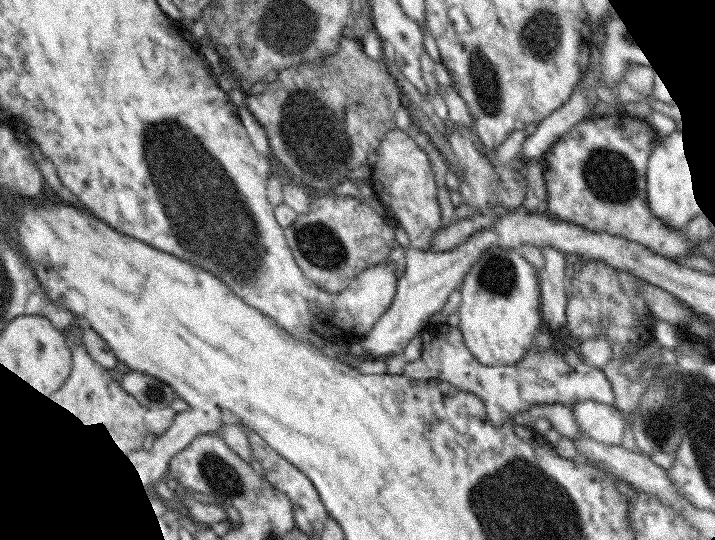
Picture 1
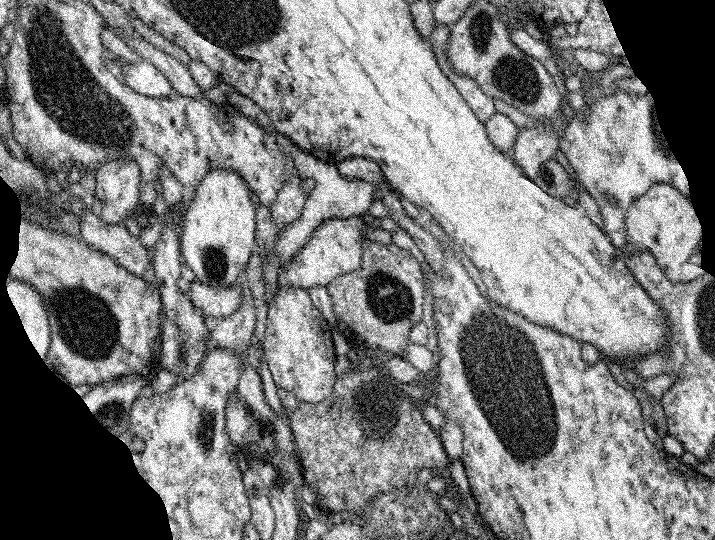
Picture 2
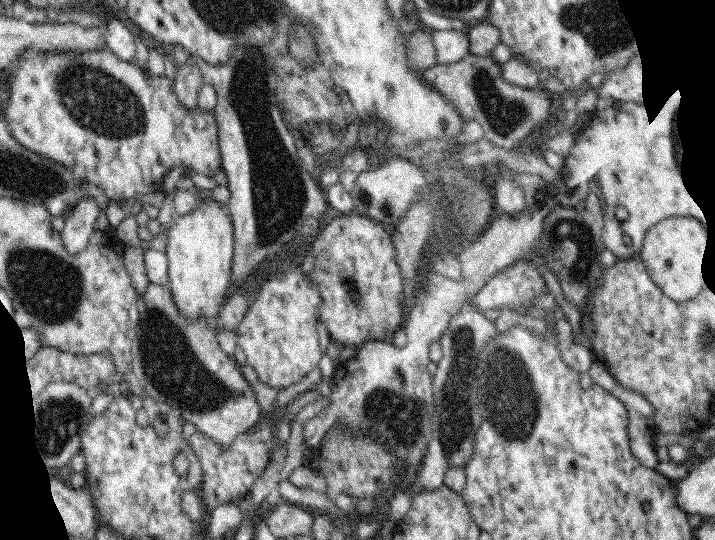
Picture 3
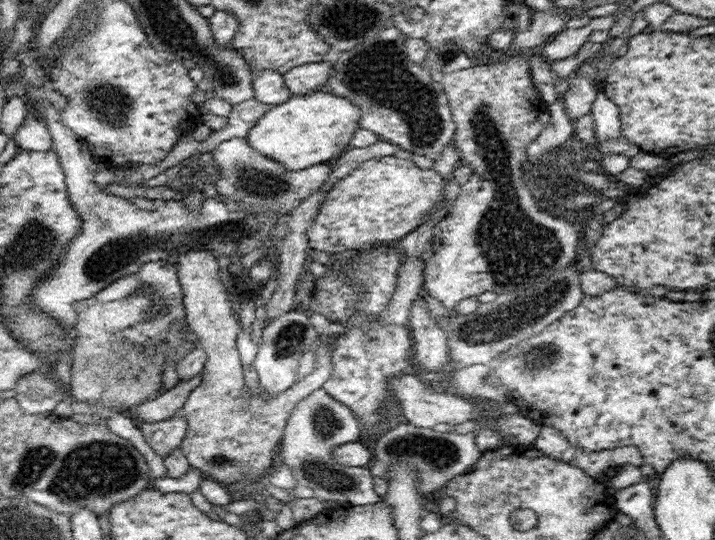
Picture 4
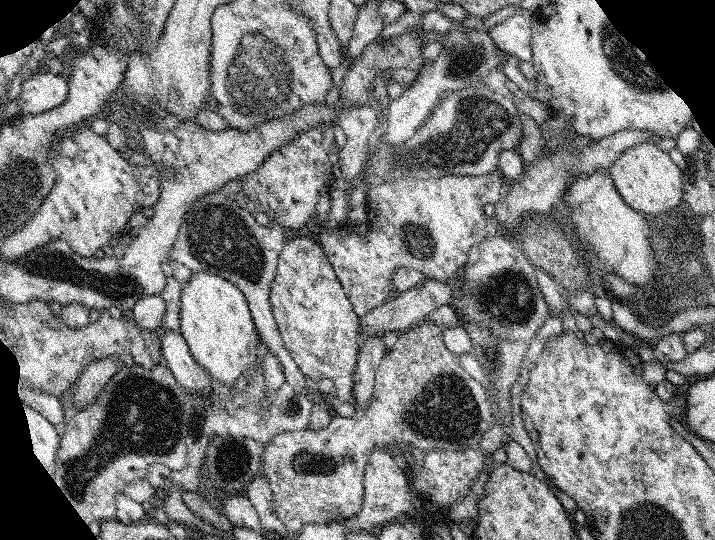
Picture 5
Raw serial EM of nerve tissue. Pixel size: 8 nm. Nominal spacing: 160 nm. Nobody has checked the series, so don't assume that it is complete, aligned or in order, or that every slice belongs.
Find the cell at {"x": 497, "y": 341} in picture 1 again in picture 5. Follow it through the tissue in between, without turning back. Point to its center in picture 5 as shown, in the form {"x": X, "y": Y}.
{"x": 216, "y": 324}

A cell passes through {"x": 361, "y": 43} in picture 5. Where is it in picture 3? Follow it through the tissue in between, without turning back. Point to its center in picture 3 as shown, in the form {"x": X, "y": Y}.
{"x": 451, "y": 44}

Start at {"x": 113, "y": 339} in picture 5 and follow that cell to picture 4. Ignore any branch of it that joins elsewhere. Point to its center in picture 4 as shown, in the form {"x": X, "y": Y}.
{"x": 274, "y": 34}

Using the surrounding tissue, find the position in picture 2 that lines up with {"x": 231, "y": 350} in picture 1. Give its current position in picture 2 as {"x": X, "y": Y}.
{"x": 491, "y": 213}

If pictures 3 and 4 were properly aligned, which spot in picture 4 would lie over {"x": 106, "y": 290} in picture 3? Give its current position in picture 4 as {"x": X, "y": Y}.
{"x": 282, "y": 41}

